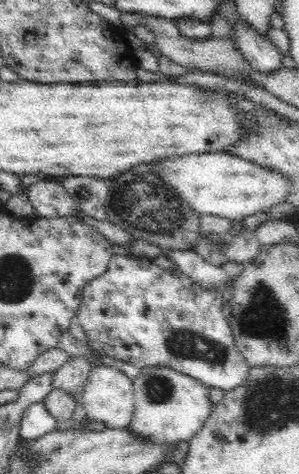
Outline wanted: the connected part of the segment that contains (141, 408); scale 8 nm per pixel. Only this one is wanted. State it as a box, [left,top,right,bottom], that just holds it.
[129,366,213,443]

